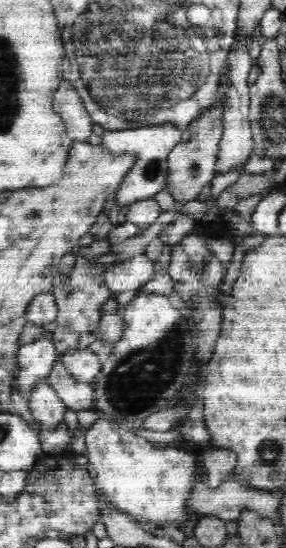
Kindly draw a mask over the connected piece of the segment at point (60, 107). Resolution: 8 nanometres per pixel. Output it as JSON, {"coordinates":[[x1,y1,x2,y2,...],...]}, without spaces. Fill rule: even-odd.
{"coordinates":[[62,80,56,94,52,98,53,108,64,121,66,132,72,140,86,140,92,134,94,121,88,114,83,100,78,96,78,92,72,87,72,84]]}

